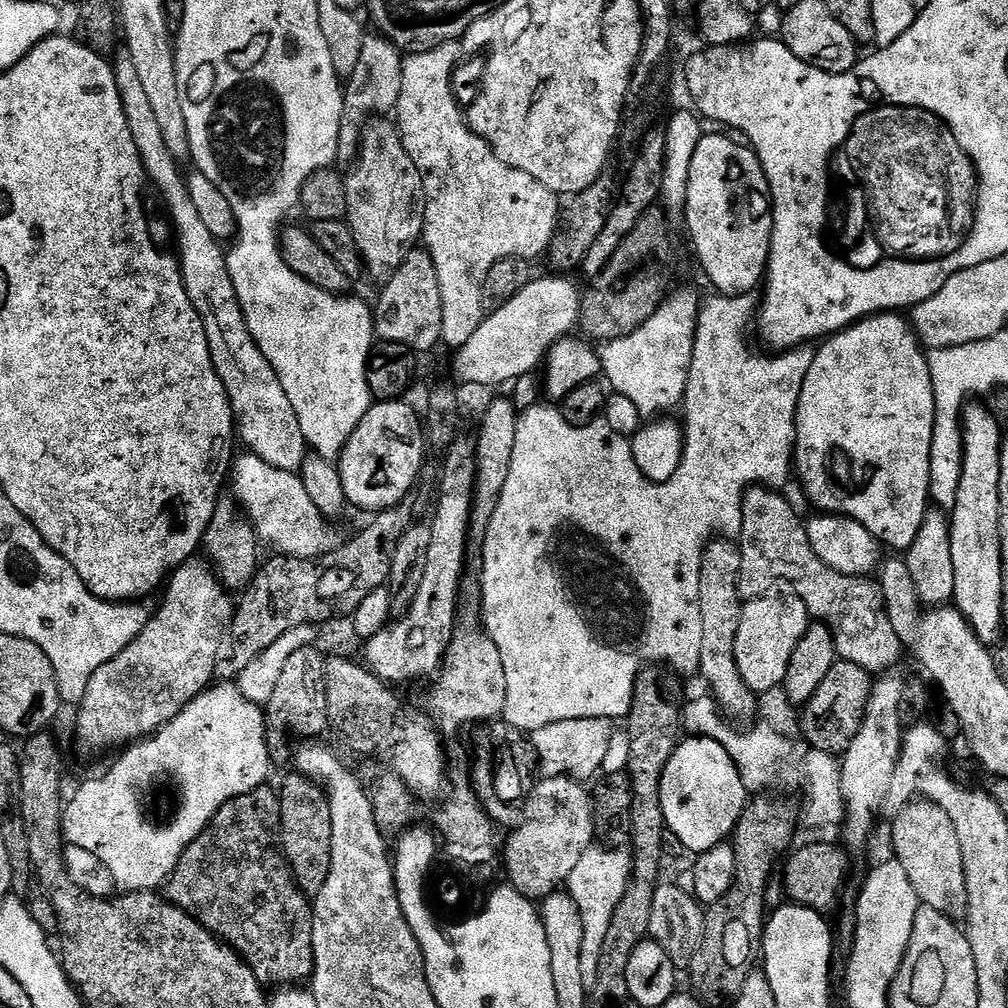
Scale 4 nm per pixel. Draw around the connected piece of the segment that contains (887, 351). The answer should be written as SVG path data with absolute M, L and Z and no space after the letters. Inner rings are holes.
M877 314L861 320L843 332L835 333L823 341L815 349L814 366L810 366L810 374L806 374L806 382L802 382L802 394L796 411L796 447L794 449L794 468L800 472L800 480L804 483L804 492L810 503L820 514L848 516L854 522L862 522L866 530L870 530L873 538L880 541L885 549L900 548L907 550L918 538L918 530L922 530L924 515L930 510L930 446L934 438L934 386L930 378L930 366L925 349L922 347L911 323L900 314Z

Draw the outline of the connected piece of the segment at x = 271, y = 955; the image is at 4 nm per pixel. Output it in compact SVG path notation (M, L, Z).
M261 786L250 790L250 794L242 794L230 802L226 802L222 806L222 810L218 810L218 814L214 814L214 818L208 823L206 830L202 830L202 834L198 834L198 838L194 838L194 842L184 851L178 866L168 877L166 896L173 904L177 904L179 908L186 910L186 914L190 914L199 924L206 926L206 930L210 930L225 944L229 944L247 962L250 970L258 977L261 984L265 986L271 986L271 984L276 984L272 986L300 986L312 975L312 904L309 897L305 896L296 885L296 880L292 876L292 869L288 867L288 862L285 860L284 853L280 847L281 793L279 791L275 792L274 789L268 787Z

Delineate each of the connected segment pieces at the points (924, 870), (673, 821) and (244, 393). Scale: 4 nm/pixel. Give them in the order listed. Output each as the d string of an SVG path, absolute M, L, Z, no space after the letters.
M917 799L895 813L896 821L892 824L892 848L895 859L906 866L906 874L910 874L910 883L918 890L918 898L923 907L938 910L938 914L946 914L946 918L957 922L968 915L968 895L966 894L966 866L962 858L962 842L958 842L958 830L954 830L954 822L950 822L950 814L937 804L928 800Z
M692 736L681 739L674 750L670 762L666 762L666 770L662 774L662 814L669 833L676 835L676 840L692 854L708 852L725 843L736 830L736 824L742 818L745 808L750 803L750 793L742 786L742 774L738 774L738 766L734 766L734 758L726 754L726 750L718 742L705 736Z
M121 58L120 61L115 61L114 71L118 94L122 98L122 110L130 126L130 138L134 138L134 146L138 146L138 154L144 163L144 175L151 187L153 184L160 191L160 196L168 207L168 216L172 219L173 230L176 231L174 252L180 262L186 294L190 294L190 302L194 310L198 310L202 326L206 326L210 358L214 362L218 378L222 378L222 386L226 386L239 443L244 443L243 447L262 458L262 462L278 470L299 473L306 455L302 426L298 426L298 414L294 414L294 406L290 406L290 398L286 398L286 390L282 390L282 382L278 382L274 366L266 362L266 354L258 350L246 326L238 294L234 294L234 282L230 282L225 249L221 241L216 240L214 234L210 234L209 228L203 224L194 202L190 202L185 177L182 174L180 176L178 162L173 159L170 150L166 150L162 129L158 127L134 62Z

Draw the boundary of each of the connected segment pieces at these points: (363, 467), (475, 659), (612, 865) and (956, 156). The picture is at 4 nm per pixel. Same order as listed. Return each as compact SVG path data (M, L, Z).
M403 399L381 400L373 403L368 413L358 422L354 434L350 434L350 442L342 450L338 461L342 490L346 490L346 498L354 509L361 508L367 514L385 512L395 504L403 504L409 499L408 491L416 484L420 476L420 467L424 464L426 453L426 428L422 423L422 416L415 412L410 405L404 404Z
M483 627L456 628L434 683L436 685L428 692L428 704L432 707L430 712L437 725L447 735L448 732L452 736L458 735L460 724L466 723L471 716L503 717L506 706L506 666L502 666L502 654L498 654L498 646L494 646Z
M588 848L586 854L582 854L578 866L570 870L566 891L574 898L582 914L582 982L590 986L596 977L606 930L610 930L610 918L614 918L614 910L618 910L618 902L622 902L622 894L626 894L631 881L632 857L627 851L619 852L616 848Z
M898 108L896 113L877 114L867 116L867 119L859 119L853 122L853 132L850 134L846 145L852 154L852 160L857 167L858 178L862 195L870 202L870 214L874 218L874 227L878 229L878 238L882 238L888 250L894 250L899 254L908 252L908 256L940 256L940 252L952 252L956 244L960 244L961 238L966 238L972 230L972 220L976 216L976 168L972 165L972 159L958 146L958 138L954 138L952 131L934 114L930 114L921 108Z

